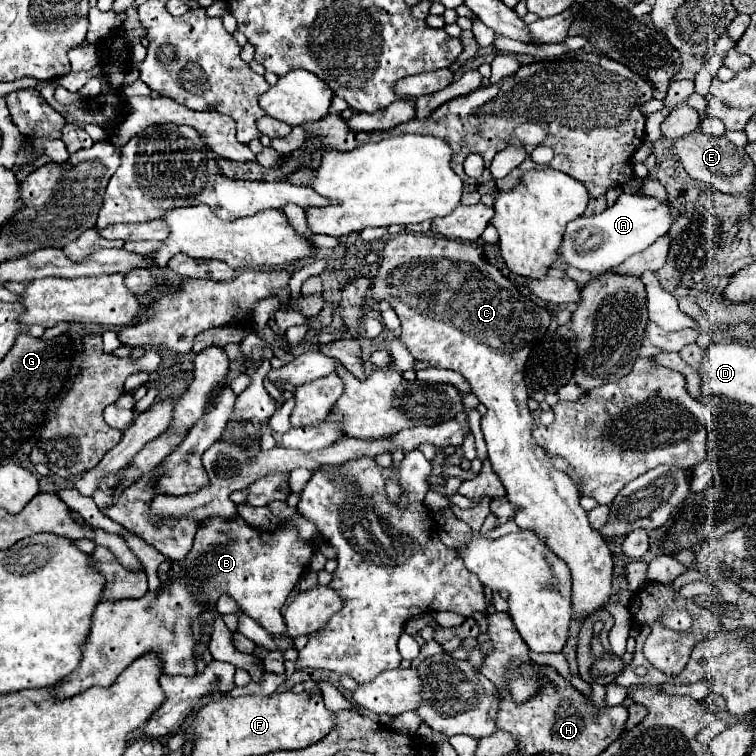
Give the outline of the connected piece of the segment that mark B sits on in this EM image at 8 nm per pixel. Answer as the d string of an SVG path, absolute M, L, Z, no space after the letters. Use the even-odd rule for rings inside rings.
M211 517L203 521L197 529L193 549L187 553L183 561L179 561L179 579L169 579L169 583L161 583L157 591L147 591L141 599L119 599L119 601L101 601L93 613L89 643L83 649L83 663L65 677L57 687L57 697L65 699L75 693L81 693L93 685L109 687L115 679L141 655L153 651L163 661L163 669L167 675L195 675L197 673L197 659L195 659L195 637L191 623L195 617L201 617L207 607L215 607L217 599L225 593L233 597L240 609L249 617L267 627L267 633L275 637L283 637L285 623L281 617L281 607L285 605L289 593L293 591L295 583L309 567L309 561L315 553L315 547L309 541L301 541L297 537L297 529L293 525L285 525L273 531L255 529L245 523L241 517L235 519L221 519Z

